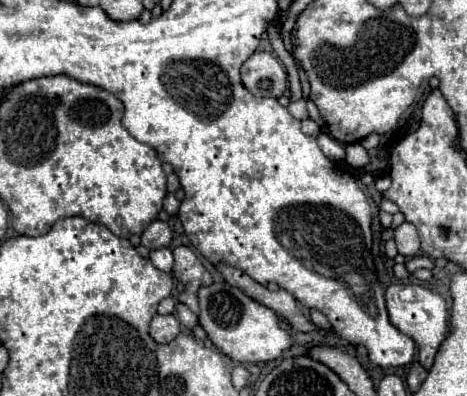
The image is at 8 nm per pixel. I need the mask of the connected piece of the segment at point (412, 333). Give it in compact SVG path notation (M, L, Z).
M392 284L386 290L386 306L388 306L388 314L390 314L390 322L404 334L408 334L416 346L418 346L418 360L424 368L430 368L434 362L436 352L440 350L442 342L448 338L450 334L450 312L446 308L446 300L424 288L424 286L416 286L416 284Z

